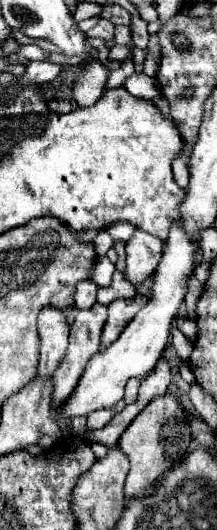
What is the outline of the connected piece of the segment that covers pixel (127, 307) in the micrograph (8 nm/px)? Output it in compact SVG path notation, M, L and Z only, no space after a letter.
M135 295L131 299L117 299L109 305L109 319L105 323L103 335L101 335L101 349L105 349L107 345L111 345L119 333L125 329L125 325L137 315L137 311L143 307L145 303L145 295Z

